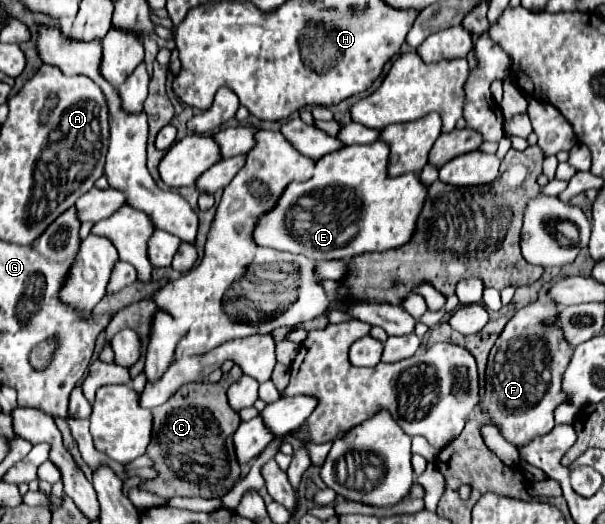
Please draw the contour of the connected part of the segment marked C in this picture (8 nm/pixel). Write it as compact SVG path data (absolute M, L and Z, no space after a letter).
M235 364L223 378L215 384L211 382L197 382L197 384L185 384L179 388L179 392L173 394L163 406L153 408L153 438L147 446L147 456L155 462L157 476L153 480L141 480L139 486L145 486L147 490L153 490L153 494L161 498L171 496L201 496L201 498L221 498L227 490L233 488L233 484L239 480L239 464L233 450L233 432L239 426L239 416L233 412L227 404L227 388L237 378L243 376L243 370Z

